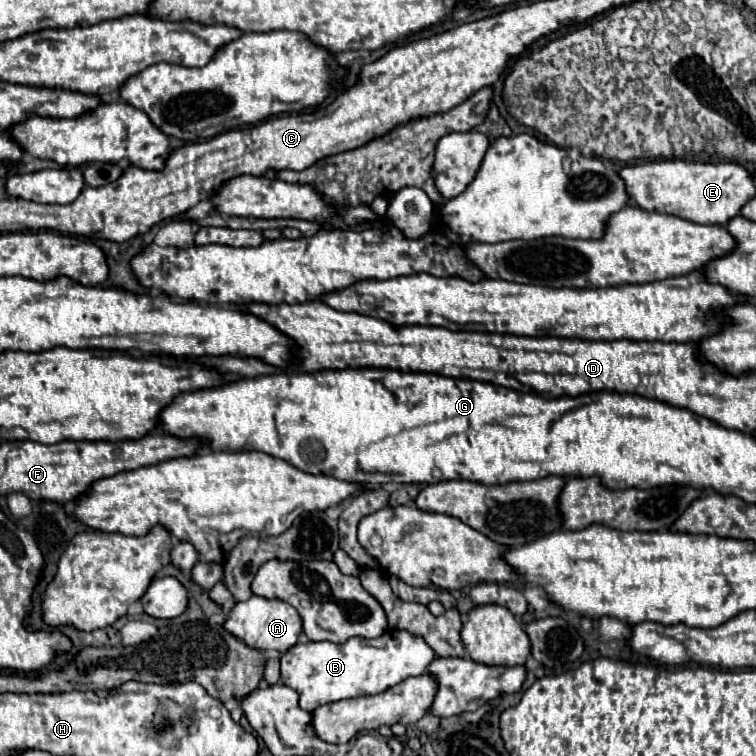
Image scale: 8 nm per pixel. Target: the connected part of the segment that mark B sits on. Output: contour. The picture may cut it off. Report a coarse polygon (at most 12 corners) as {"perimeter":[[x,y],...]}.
{"perimeter":[[404,629],[294,645],[300,707],[378,695],[434,661]]}

